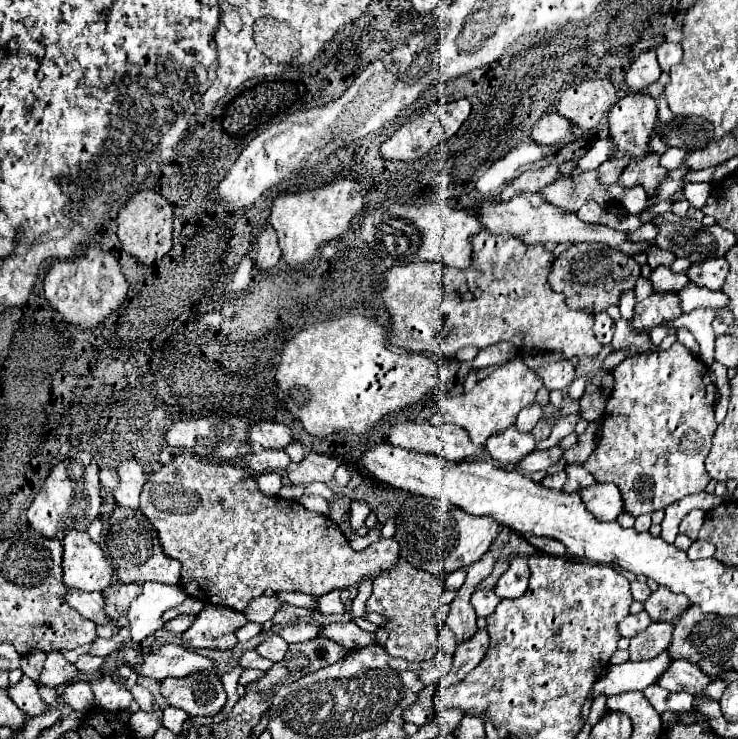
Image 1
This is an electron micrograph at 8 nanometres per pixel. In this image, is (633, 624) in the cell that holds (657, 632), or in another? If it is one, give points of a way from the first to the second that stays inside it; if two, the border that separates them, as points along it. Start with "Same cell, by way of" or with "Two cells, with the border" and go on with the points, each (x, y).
Two cells, with the border (629, 640), (632, 637), (635, 637), (636, 635), (642, 633), (642, 631), (645, 631), (650, 626), (650, 623), (653, 622)

